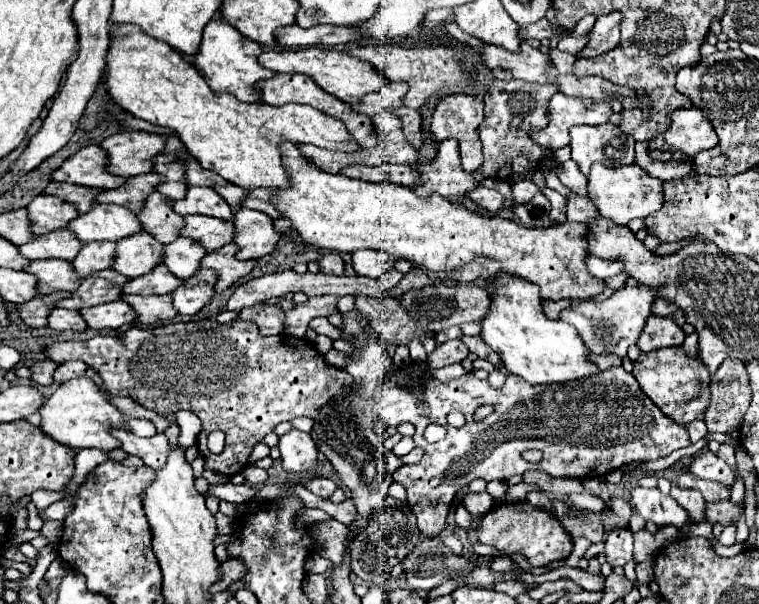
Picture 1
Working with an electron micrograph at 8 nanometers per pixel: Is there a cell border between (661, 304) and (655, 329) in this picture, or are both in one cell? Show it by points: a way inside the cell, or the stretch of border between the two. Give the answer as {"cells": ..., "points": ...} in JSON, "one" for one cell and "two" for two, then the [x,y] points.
{"cells":"two","points":[[653,314],[659,316],[671,316],[671,318],[675,319],[676,323],[679,323],[682,326]]}

